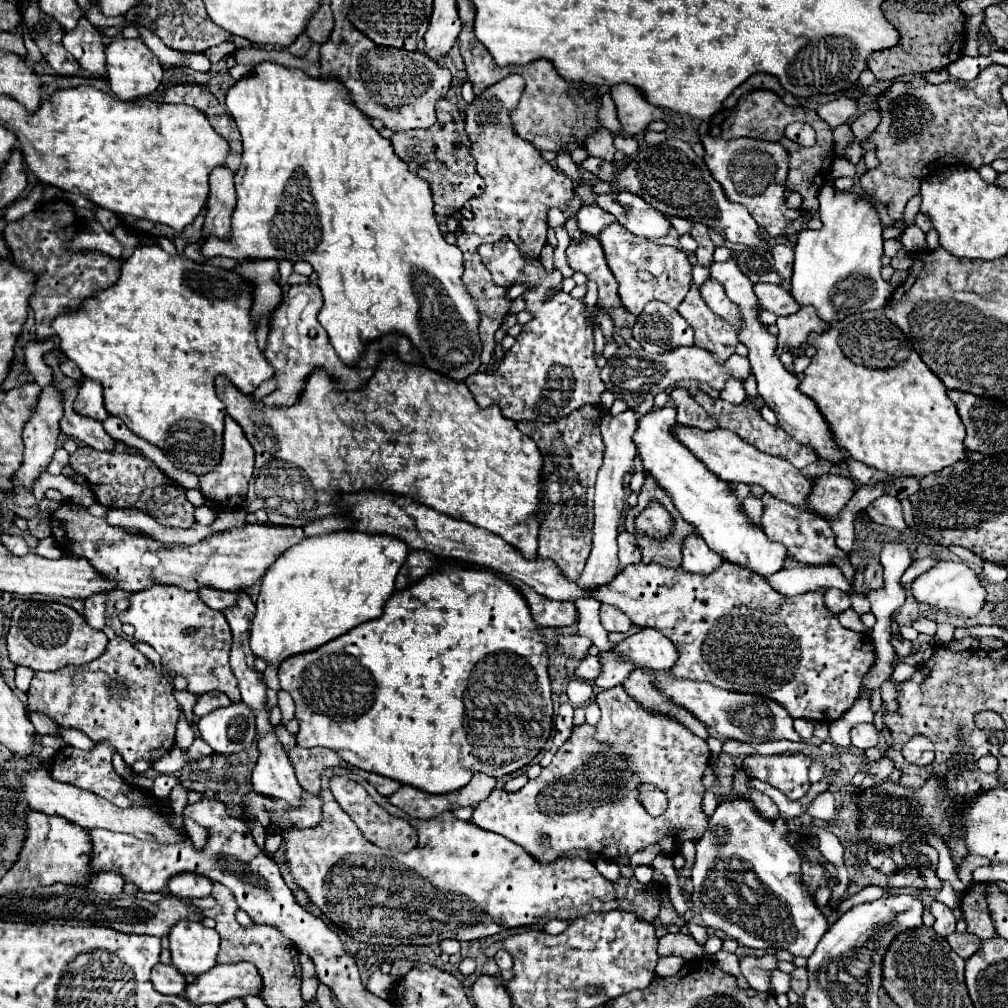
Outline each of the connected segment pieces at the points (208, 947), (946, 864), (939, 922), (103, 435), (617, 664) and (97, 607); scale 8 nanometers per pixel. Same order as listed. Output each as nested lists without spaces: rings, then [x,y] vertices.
[[[177,922],[169,932],[171,964],[181,974],[201,976],[217,964],[219,936],[201,922]]]
[[[929,834],[926,838],[926,842],[935,848],[939,855],[939,866],[937,866],[937,876],[941,878],[941,880],[947,880],[947,882],[951,882],[953,884],[953,888],[955,888],[955,892],[957,892],[957,898],[961,898],[963,896],[963,890],[965,890],[965,886],[963,886],[963,882],[959,880],[959,876],[957,876],[957,870],[955,870],[955,864],[953,864],[953,860],[951,860],[951,851],[939,837],[935,836],[935,834]]]
[[[933,900],[933,904],[931,904],[931,914],[935,916],[935,926],[933,926],[933,930],[935,930],[939,936],[947,938],[951,932],[955,932],[955,916],[953,916],[953,912],[951,912],[949,906],[945,906],[945,904],[939,902],[939,900]]]
[[[77,380],[77,384],[73,388],[63,392],[63,418],[59,422],[61,434],[65,434],[73,440],[79,440],[79,442],[83,442],[91,448],[109,450],[115,444],[115,440],[103,430],[101,422],[97,422],[93,418],[87,418],[87,416],[81,416],[73,410],[73,402],[77,398],[79,384],[81,384],[81,380]]]
[[[641,628],[637,634],[627,636],[625,640],[621,640],[619,644],[615,644],[611,650],[607,652],[599,652],[599,664],[601,664],[601,674],[591,682],[599,688],[613,688],[623,684],[631,672],[639,666],[645,668],[653,668],[653,670],[663,670],[663,668],[671,668],[677,662],[677,648],[675,644],[663,636],[661,632],[653,630],[653,628]]]
[[[109,590],[107,592],[101,592],[101,594],[95,594],[95,596],[89,596],[85,600],[85,620],[89,626],[97,628],[97,630],[103,630],[105,628],[105,602],[109,598]]]

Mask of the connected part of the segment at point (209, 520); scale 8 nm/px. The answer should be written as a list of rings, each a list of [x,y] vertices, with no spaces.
[[[209,506],[197,508],[197,510],[195,510],[195,516],[197,516],[197,522],[199,522],[199,524],[213,524],[215,518],[217,518],[217,514],[215,514]]]

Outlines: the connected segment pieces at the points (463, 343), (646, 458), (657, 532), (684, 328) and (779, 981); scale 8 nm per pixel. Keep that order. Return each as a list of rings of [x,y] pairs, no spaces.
[[[259,62],[253,66],[251,74],[243,76],[237,80],[231,88],[227,88],[225,94],[227,108],[237,122],[237,128],[243,138],[243,160],[241,168],[235,174],[235,190],[237,190],[237,208],[233,212],[233,224],[231,224],[231,234],[229,240],[219,240],[219,238],[209,238],[201,244],[201,252],[207,258],[213,256],[227,256],[235,260],[245,260],[245,256],[257,256],[257,258],[287,258],[291,262],[305,260],[309,262],[315,272],[319,274],[319,288],[323,294],[323,308],[319,312],[319,322],[327,330],[329,340],[341,360],[345,364],[357,362],[365,342],[375,340],[387,332],[401,332],[407,334],[409,340],[413,342],[415,348],[421,350],[425,358],[425,366],[433,368],[435,372],[441,372],[449,378],[455,380],[465,380],[469,374],[479,370],[479,354],[481,354],[481,342],[477,334],[477,324],[479,324],[479,312],[471,296],[465,292],[463,282],[461,282],[461,272],[463,272],[463,256],[457,246],[451,246],[443,240],[435,214],[433,214],[433,202],[431,202],[431,186],[427,180],[419,178],[415,172],[409,170],[409,166],[395,156],[395,150],[387,138],[383,138],[373,126],[371,120],[365,112],[361,112],[355,102],[351,100],[349,90],[345,84],[341,84],[337,78],[311,78],[299,68],[285,68],[275,62]]]
[[[673,406],[655,408],[639,420],[633,440],[643,460],[645,472],[651,472],[657,484],[661,484],[671,494],[677,510],[683,514],[687,522],[695,524],[695,528],[709,544],[709,548],[713,548],[725,560],[739,564],[759,576],[769,576],[777,572],[787,558],[787,550],[781,544],[767,540],[767,536],[759,526],[749,524],[745,512],[737,502],[735,492],[729,490],[727,482],[713,476],[713,472],[709,472],[705,464],[693,458],[691,452],[685,450],[685,446],[681,446],[669,434],[669,428],[675,424],[677,424],[677,408]]]
[[[651,500],[647,508],[641,514],[637,514],[635,528],[651,540],[663,542],[673,532],[673,518],[659,500]]]
[[[649,302],[637,318],[633,338],[651,354],[671,352],[673,348],[693,346],[693,328],[677,310],[663,302]]]
[[[775,970],[773,976],[771,976],[771,992],[773,992],[773,994],[789,992],[789,990],[791,990],[791,984],[787,984],[787,980],[791,980],[789,974],[785,974],[785,972],[781,972],[781,970]]]

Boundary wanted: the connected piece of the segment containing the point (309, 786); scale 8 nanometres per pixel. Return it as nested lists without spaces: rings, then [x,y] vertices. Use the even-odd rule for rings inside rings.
[[[293,748],[289,752],[289,760],[295,766],[297,772],[297,780],[299,784],[311,792],[317,794],[319,792],[319,776],[327,766],[347,766],[333,750],[329,748]]]

